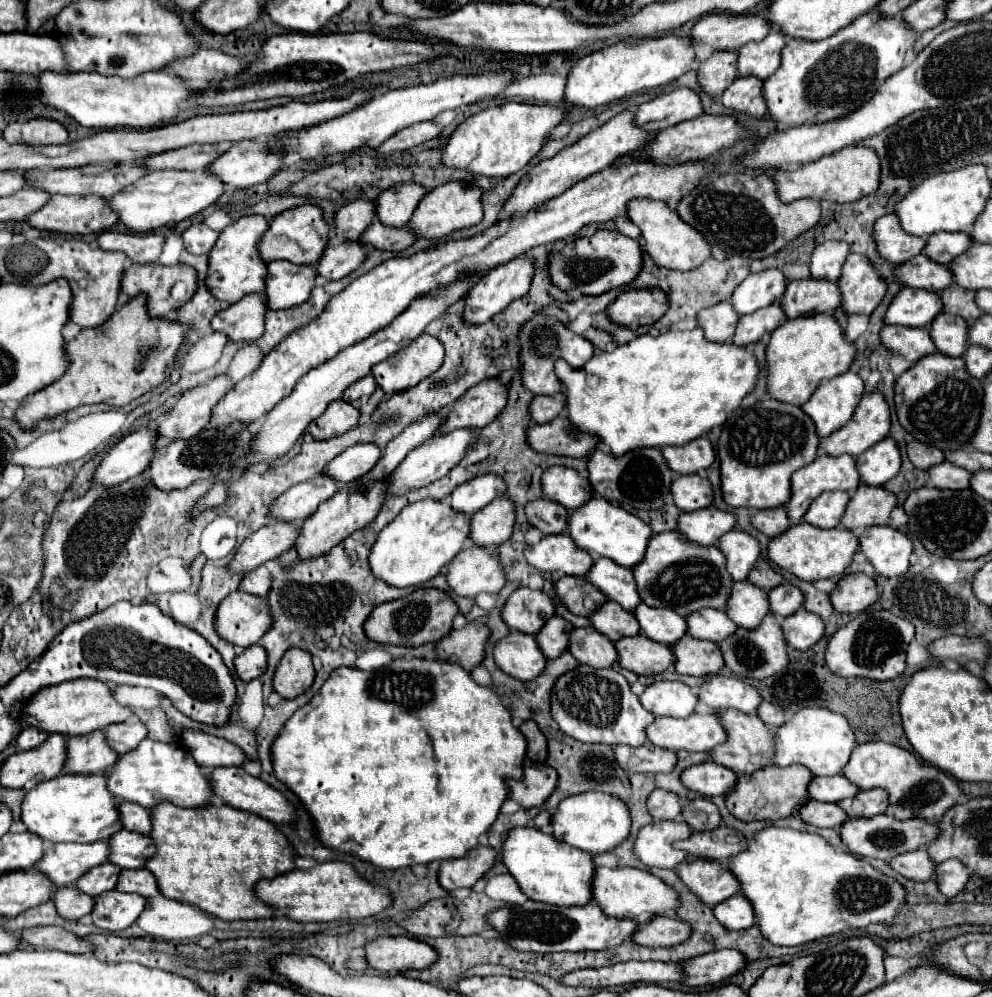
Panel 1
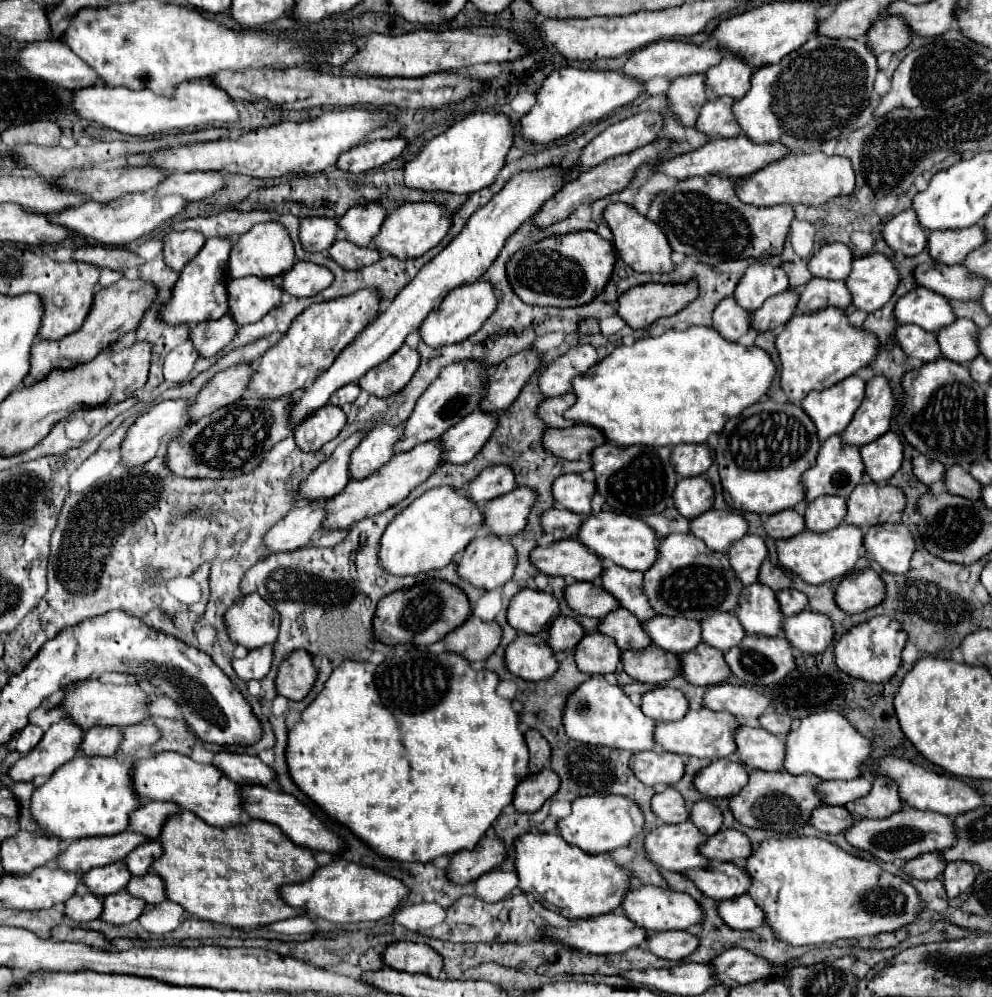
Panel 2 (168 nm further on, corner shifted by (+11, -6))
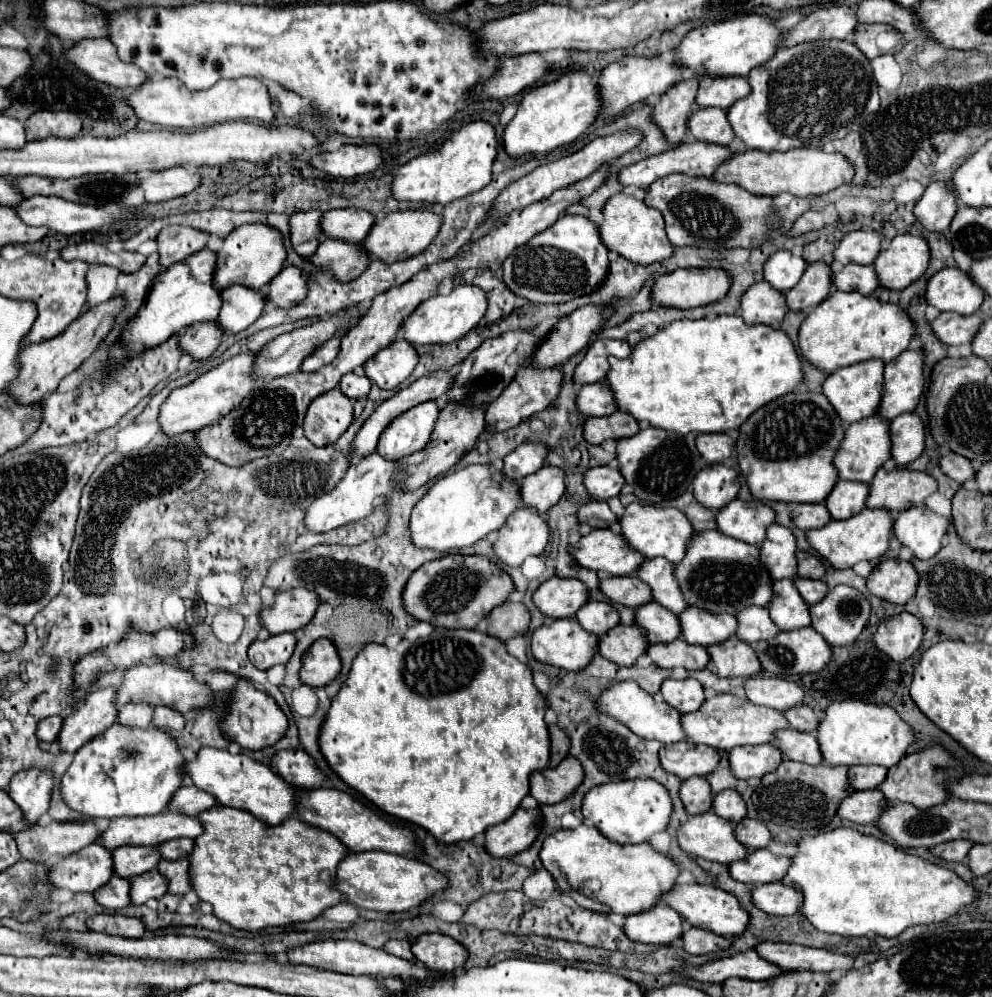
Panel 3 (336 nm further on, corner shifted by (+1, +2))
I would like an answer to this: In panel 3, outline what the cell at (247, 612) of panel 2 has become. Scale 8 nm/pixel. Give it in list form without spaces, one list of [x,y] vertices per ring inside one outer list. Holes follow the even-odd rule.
[[[296,587],[280,591],[276,595],[276,603],[270,609],[264,609],[260,619],[272,635],[284,631],[294,633],[312,621],[314,609],[318,609],[318,595],[306,587]]]

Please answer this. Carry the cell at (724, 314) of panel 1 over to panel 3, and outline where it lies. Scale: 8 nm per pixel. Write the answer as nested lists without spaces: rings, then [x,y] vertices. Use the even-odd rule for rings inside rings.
[[[762,281],[752,285],[742,297],[742,317],[748,325],[752,323],[772,323],[782,321],[790,311],[782,291],[772,289],[770,283]]]

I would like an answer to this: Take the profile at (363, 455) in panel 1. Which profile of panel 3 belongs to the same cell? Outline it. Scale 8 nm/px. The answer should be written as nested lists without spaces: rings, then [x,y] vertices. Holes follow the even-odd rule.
[[[426,401],[398,415],[380,435],[378,453],[388,459],[402,459],[426,447],[438,419],[438,403]]]

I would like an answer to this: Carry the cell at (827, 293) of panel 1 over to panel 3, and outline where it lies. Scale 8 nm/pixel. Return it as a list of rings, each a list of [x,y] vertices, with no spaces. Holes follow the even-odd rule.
[[[844,265],[842,271],[836,273],[834,283],[842,291],[858,291],[862,295],[872,295],[880,285],[874,265]]]

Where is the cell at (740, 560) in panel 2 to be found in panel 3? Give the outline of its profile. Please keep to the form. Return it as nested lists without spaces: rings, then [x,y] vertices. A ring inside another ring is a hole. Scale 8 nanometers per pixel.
[[[770,525],[766,543],[762,543],[762,563],[774,579],[796,577],[796,537],[788,527]]]

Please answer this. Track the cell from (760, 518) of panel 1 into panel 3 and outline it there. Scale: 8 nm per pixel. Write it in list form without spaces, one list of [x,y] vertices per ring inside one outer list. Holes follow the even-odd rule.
[[[800,503],[792,511],[792,521],[798,529],[816,529],[824,527],[830,521],[830,511],[826,509],[824,503]]]

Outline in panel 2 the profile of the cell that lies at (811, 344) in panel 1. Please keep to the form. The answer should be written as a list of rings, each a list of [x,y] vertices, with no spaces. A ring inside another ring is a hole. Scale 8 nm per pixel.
[[[822,309],[822,311],[810,313],[810,315],[796,313],[784,325],[784,329],[776,335],[774,345],[776,345],[778,357],[780,357],[780,387],[788,399],[788,403],[798,405],[810,391],[820,391],[830,385],[836,385],[840,379],[846,379],[848,375],[854,375],[858,369],[872,363],[876,357],[878,341],[874,335],[850,327],[848,317],[840,309]]]

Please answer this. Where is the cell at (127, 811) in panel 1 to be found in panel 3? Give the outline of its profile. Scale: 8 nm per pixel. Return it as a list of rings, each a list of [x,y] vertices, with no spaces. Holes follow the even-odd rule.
[[[196,785],[182,787],[170,803],[170,811],[180,811],[180,813],[186,813],[192,817],[200,815],[212,807],[218,807],[218,801],[214,801],[210,797],[210,793],[202,793],[202,789],[198,789]]]

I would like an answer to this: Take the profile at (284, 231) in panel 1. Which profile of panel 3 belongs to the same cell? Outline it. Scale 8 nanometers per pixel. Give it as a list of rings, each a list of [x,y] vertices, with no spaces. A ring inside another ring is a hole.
[[[242,225],[224,239],[220,251],[216,253],[214,287],[224,291],[230,285],[244,285],[254,291],[262,291],[280,273],[284,259],[286,249],[282,245],[282,235],[276,229],[268,225]]]

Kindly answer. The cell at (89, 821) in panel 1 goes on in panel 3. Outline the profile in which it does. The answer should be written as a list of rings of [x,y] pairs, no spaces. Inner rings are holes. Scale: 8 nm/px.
[[[116,721],[74,753],[74,761],[62,777],[62,797],[74,811],[90,819],[158,815],[168,809],[174,793],[182,787],[182,765],[184,757],[170,731],[130,729]]]

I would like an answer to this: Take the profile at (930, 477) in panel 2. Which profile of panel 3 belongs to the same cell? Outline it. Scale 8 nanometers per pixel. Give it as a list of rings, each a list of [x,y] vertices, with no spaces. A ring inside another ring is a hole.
[[[944,451],[942,459],[940,459],[940,469],[948,477],[952,477],[954,481],[958,481],[960,485],[964,481],[968,481],[968,479],[974,479],[974,473],[976,473],[976,469],[974,469],[974,465],[972,465],[970,459],[960,457],[958,453],[952,453],[952,451]]]

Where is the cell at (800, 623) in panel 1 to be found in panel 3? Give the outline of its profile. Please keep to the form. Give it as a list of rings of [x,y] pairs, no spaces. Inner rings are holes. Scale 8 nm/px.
[[[838,585],[834,589],[828,591],[828,595],[810,607],[812,613],[812,627],[832,645],[832,647],[840,647],[840,645],[850,645],[858,639],[858,635],[864,631],[864,627],[868,625],[870,619],[870,611],[872,605],[870,601],[858,593],[856,589],[850,589],[848,585]]]

